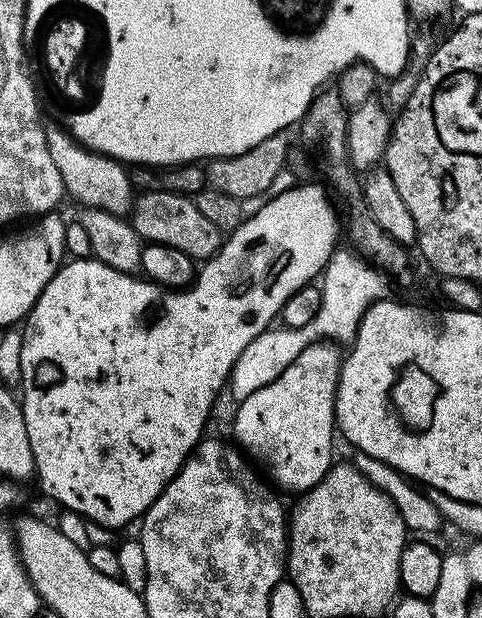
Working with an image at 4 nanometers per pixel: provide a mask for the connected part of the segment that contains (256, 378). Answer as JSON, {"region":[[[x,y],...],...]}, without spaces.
{"region":[[[348,247],[337,248],[332,254],[328,265],[318,281],[320,291],[320,306],[318,315],[306,323],[306,327],[290,329],[287,327],[269,328],[268,332],[258,335],[254,340],[248,341],[238,355],[232,368],[230,390],[232,389],[233,402],[239,403],[253,395],[254,391],[273,383],[290,363],[297,359],[306,347],[316,341],[327,339],[335,343],[351,343],[356,339],[356,332],[360,329],[360,321],[364,312],[376,301],[385,300],[388,289],[385,274],[376,266],[368,264],[362,257]]]}

